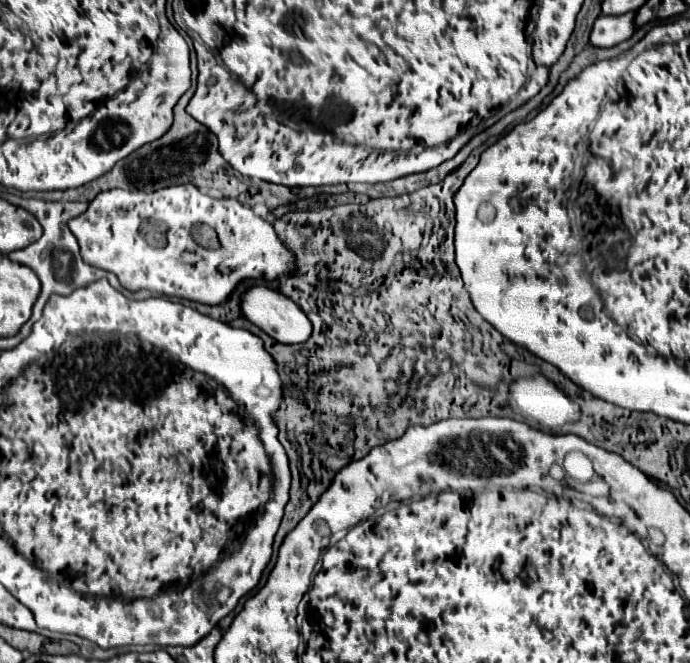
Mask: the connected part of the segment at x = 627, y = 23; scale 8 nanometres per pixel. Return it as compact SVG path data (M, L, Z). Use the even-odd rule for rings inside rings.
M635 13L621 15L621 17L605 17L605 15L597 17L589 35L589 45L599 49L609 49L627 41L635 31L633 17Z

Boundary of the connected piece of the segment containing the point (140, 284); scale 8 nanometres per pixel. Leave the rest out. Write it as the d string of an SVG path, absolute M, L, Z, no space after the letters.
M175 185L155 193L131 193L111 189L99 193L89 209L69 221L71 233L77 237L85 263L117 275L119 283L129 291L147 289L151 293L181 297L205 305L223 303L241 279L273 281L291 271L293 253L277 237L271 223L257 217L253 209L235 199L213 199L195 185Z

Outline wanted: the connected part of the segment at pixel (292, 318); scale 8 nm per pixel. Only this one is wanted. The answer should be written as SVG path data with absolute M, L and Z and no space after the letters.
M253 285L241 295L241 313L247 321L257 325L279 343L305 343L311 335L311 321L307 319L303 309L293 299L287 299L287 295L283 295L281 291L269 289L265 285Z

